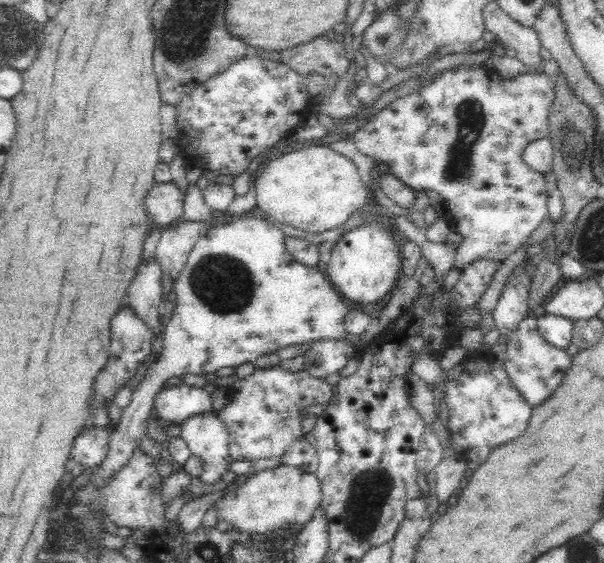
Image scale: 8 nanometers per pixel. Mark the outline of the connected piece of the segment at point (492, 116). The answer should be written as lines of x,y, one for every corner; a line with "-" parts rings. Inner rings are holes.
554,59
547,61
546,69
541,73
527,72
519,74
511,79
503,78
493,68
486,68
483,65
474,66
456,66
451,69
443,70
435,76
432,82
427,85
419,86
411,93
404,94
402,97
387,103
377,113
369,116
365,125
361,125
354,132
355,146
361,154
371,158
378,166
384,167
391,174
395,175
405,186
411,189
422,191
424,189
436,191
443,200
447,211
453,217
453,231
461,235
462,240
459,248
455,252
454,268
461,271
477,259
493,260
502,263
507,260
514,252
519,249
526,239
541,225
541,221
548,217
548,196
545,180
541,172
528,167
521,158
523,147
527,147
531,141
543,139
550,135
548,127
548,116
551,107
557,95
557,81
559,81
558,64

